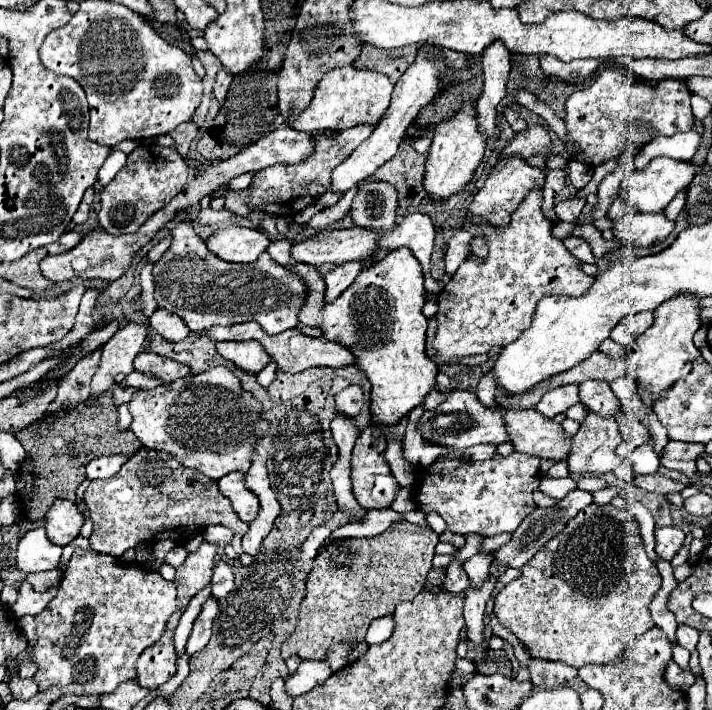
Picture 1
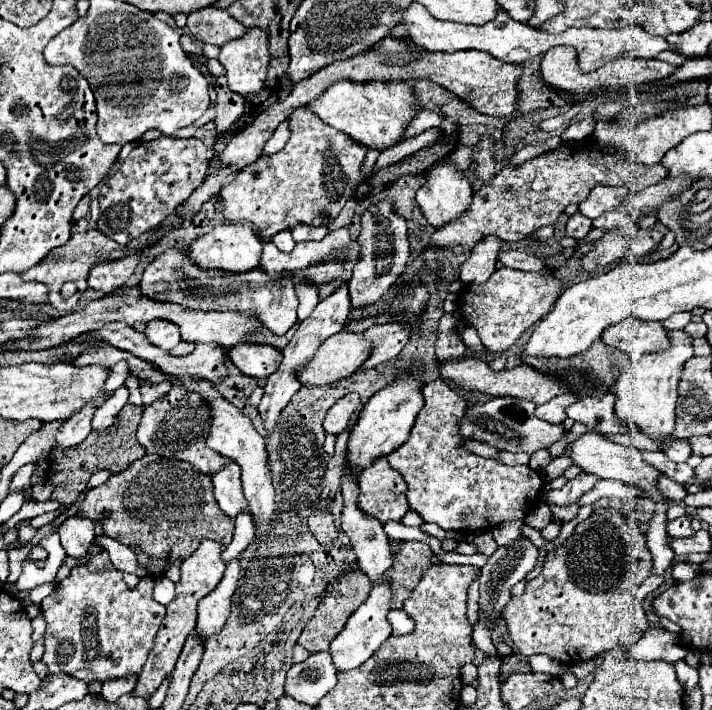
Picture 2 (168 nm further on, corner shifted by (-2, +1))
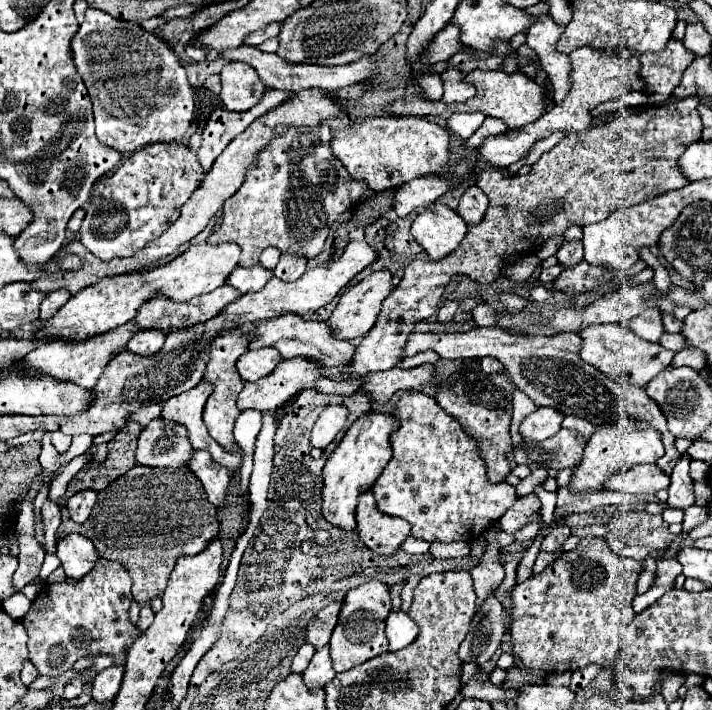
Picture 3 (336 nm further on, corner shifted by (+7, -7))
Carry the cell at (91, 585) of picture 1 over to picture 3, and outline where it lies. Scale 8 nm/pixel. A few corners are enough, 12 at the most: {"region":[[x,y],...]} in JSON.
{"region":[[98,558],[48,584],[22,624],[38,674],[88,654],[126,666],[130,576]]}

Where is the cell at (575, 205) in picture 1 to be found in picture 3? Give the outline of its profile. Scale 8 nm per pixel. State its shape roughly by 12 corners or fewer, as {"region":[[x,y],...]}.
{"region":[[582,240],[564,242],[556,258],[570,268],[582,260]]}

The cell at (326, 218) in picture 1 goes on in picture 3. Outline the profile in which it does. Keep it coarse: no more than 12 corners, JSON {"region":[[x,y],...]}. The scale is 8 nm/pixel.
{"region":[[296,252],[280,256],[274,268],[278,278],[286,282],[304,274],[306,258]]}

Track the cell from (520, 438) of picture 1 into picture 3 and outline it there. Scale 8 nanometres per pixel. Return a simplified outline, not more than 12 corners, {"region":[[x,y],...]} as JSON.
{"region":[[656,464],[606,478],[604,488],[656,494],[670,478]]}

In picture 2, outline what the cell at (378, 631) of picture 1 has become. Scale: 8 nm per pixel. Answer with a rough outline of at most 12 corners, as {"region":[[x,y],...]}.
{"region":[[391,610],[387,618],[393,636],[405,636],[415,628],[403,610]]}

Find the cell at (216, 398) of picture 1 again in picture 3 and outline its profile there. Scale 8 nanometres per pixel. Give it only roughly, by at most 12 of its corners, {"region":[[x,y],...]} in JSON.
{"region":[[154,418],[136,464],[188,466],[194,448],[178,422]]}

